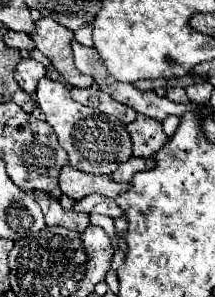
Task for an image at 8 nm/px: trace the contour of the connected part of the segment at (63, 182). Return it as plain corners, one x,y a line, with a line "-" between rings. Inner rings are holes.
70,165
62,167
60,175
58,175
58,185
62,189
64,195
72,197
74,201
92,195
92,193
100,193
106,197
118,197
122,195
122,191
128,191
128,183
116,183
112,181
108,175
92,175
92,173
82,173

